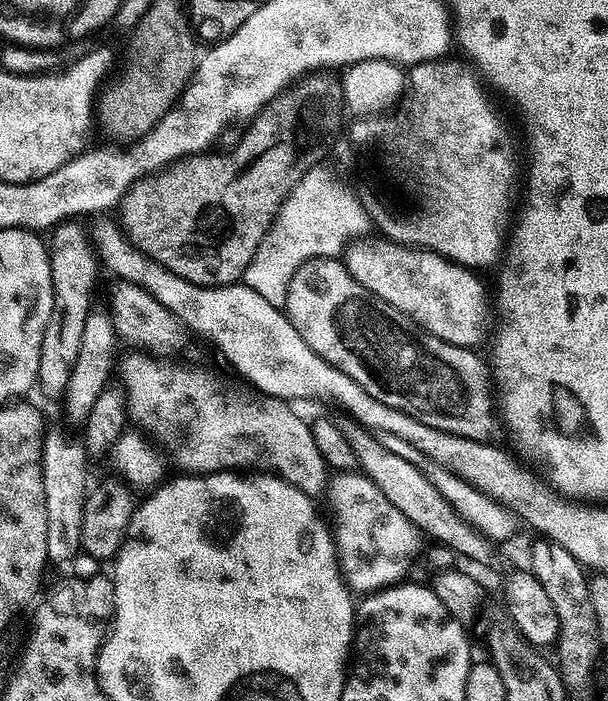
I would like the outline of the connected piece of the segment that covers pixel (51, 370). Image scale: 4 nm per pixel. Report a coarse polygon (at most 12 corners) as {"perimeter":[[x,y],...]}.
{"perimeter":[[79,219],[46,236],[54,306],[39,391],[63,397],[93,309],[98,257]]}

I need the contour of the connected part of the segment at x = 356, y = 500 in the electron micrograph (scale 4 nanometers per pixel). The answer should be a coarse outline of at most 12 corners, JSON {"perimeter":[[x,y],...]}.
{"perimeter":[[356,470],[331,477],[336,560],[349,589],[401,581],[420,529]]}

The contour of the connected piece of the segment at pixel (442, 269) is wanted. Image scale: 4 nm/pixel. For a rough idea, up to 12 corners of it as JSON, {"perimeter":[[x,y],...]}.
{"perimeter":[[427,250],[347,253],[367,292],[456,348],[488,336],[473,271]]}

